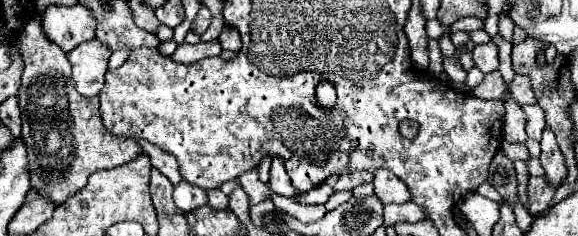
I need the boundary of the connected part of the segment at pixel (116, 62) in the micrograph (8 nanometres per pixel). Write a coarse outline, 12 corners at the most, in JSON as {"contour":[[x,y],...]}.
{"contour":[[130,50],[114,51],[108,62],[108,69],[124,64]]}

